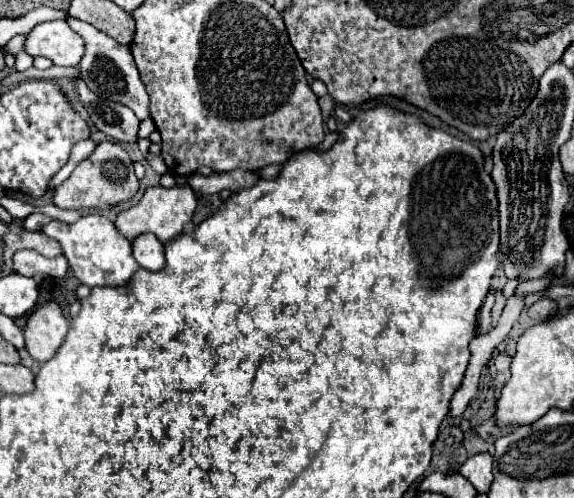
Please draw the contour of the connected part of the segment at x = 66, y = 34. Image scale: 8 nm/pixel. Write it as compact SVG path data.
M42 22L26 36L24 52L32 58L50 58L56 66L78 66L84 54L84 40L64 22Z

